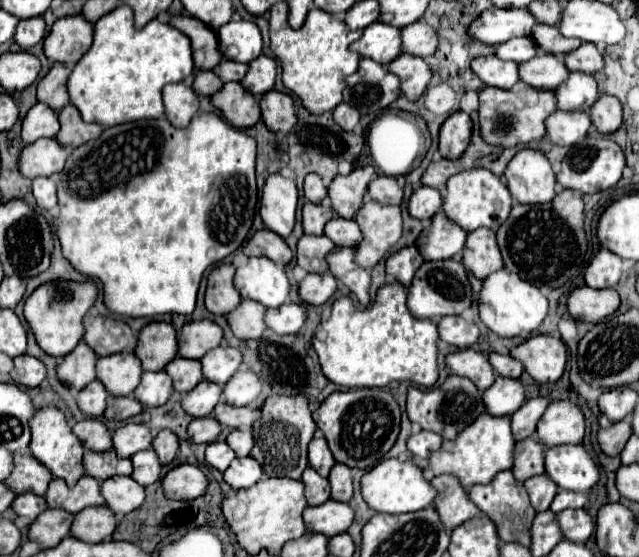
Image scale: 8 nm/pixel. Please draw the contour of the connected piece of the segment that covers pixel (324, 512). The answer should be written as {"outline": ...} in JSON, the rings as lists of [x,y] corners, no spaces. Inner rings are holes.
{"outline":[[[328,500],[320,506],[308,506],[304,510],[304,524],[310,532],[320,532],[328,538],[342,534],[354,520],[354,510],[338,500]]]}

